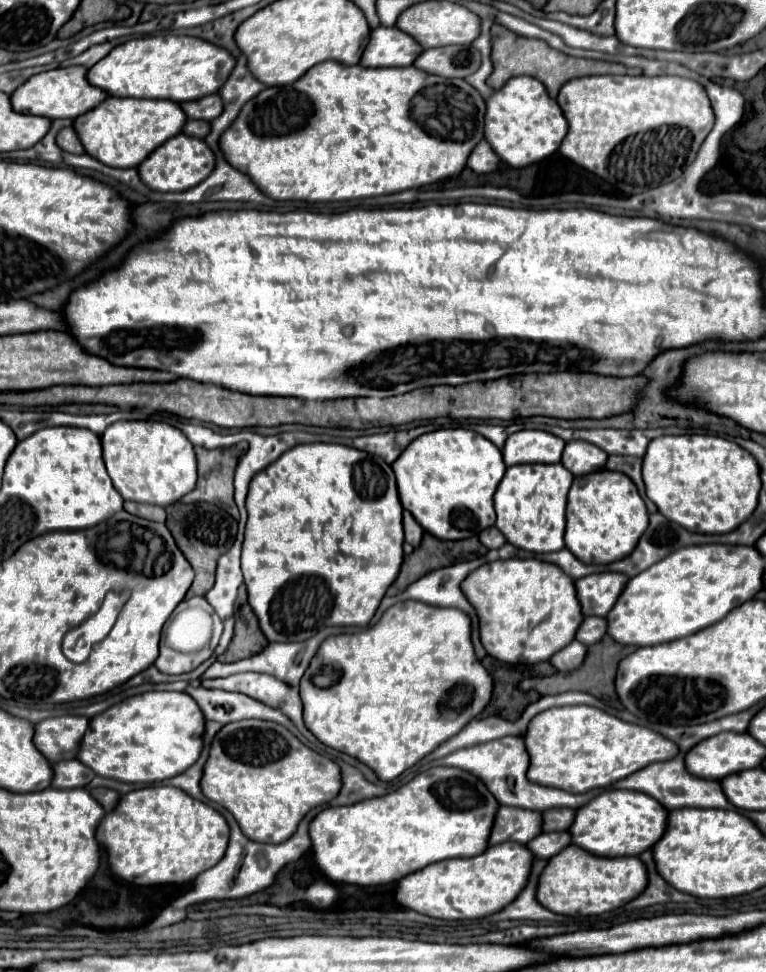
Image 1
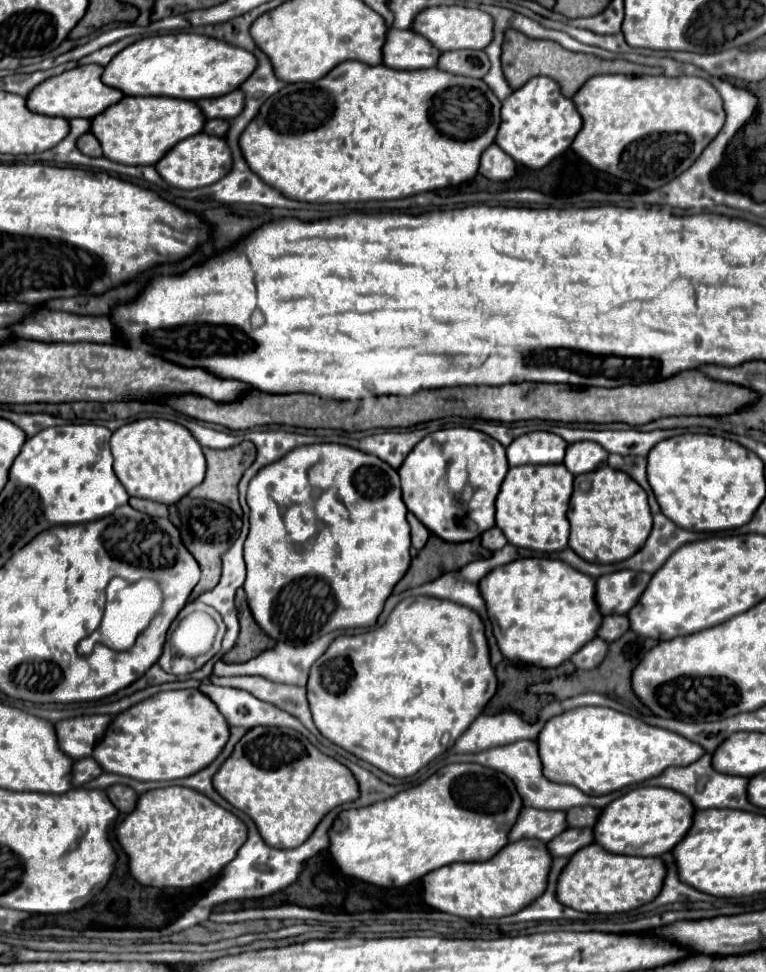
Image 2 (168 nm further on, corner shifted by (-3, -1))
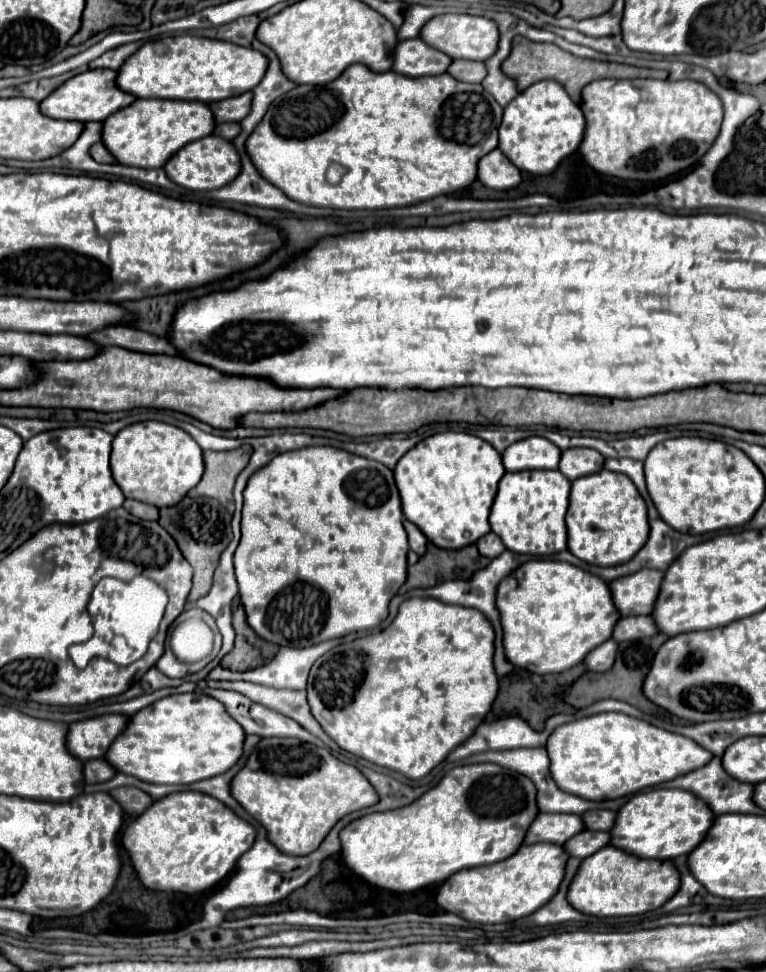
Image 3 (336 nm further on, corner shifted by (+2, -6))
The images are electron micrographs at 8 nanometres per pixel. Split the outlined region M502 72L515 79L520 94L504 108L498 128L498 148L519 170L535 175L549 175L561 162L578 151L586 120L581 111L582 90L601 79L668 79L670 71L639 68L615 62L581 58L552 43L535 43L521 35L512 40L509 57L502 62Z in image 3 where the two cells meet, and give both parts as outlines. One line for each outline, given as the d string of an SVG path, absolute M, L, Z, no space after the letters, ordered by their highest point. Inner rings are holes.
M515 35L512 40L512 50L509 57L502 62L502 72L509 78L515 79L518 91L521 93L532 84L541 80L555 80L563 85L569 97L575 103L582 100L582 90L595 80L601 79L668 79L670 71L664 69L639 68L637 63L633 66L615 62L602 62L590 58L581 58L566 52L552 43L535 43L521 35Z
M541 80L518 94L504 108L498 128L498 148L519 170L549 175L565 158L578 151L585 127L580 103L575 103L559 82Z

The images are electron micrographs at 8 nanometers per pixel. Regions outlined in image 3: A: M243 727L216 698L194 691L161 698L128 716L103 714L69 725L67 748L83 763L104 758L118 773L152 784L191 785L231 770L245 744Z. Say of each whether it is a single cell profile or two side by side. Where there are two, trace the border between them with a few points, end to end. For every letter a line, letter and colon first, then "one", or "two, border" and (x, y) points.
A: two, border (130, 717), (124, 729), (110, 744), (104, 757)

